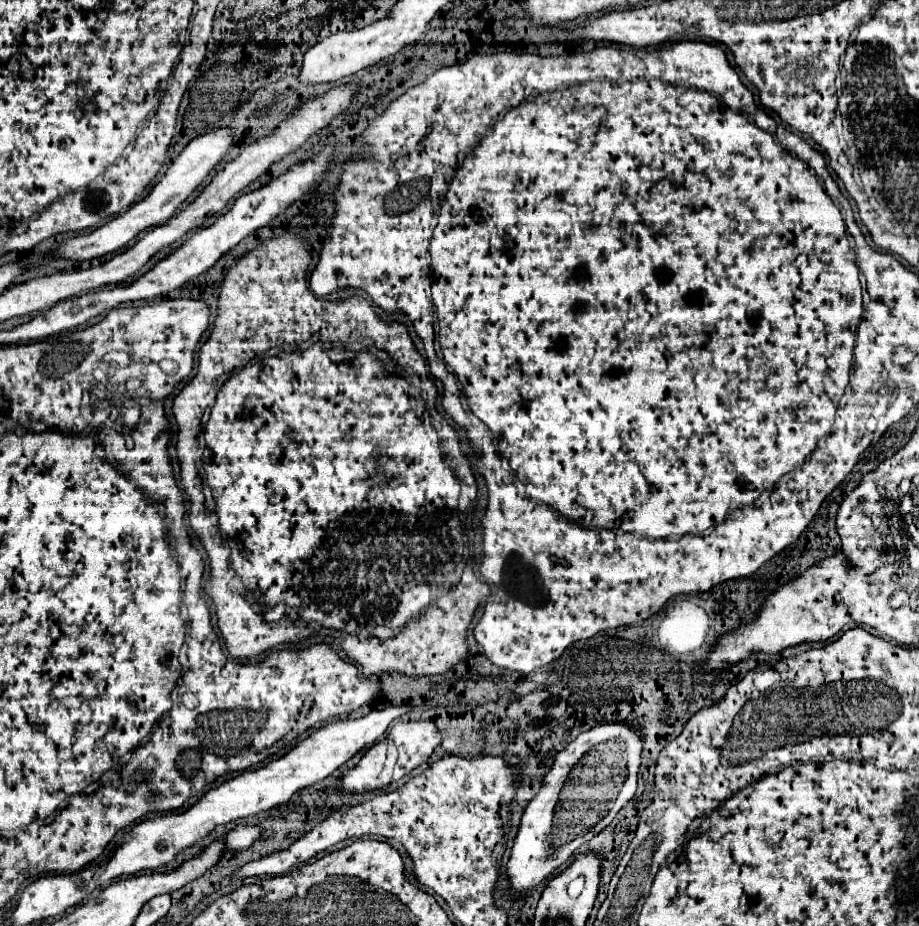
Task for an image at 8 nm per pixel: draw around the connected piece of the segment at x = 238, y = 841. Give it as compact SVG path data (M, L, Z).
M236 825L228 833L228 851L242 851L248 849L258 837L260 837L260 827L256 825Z

